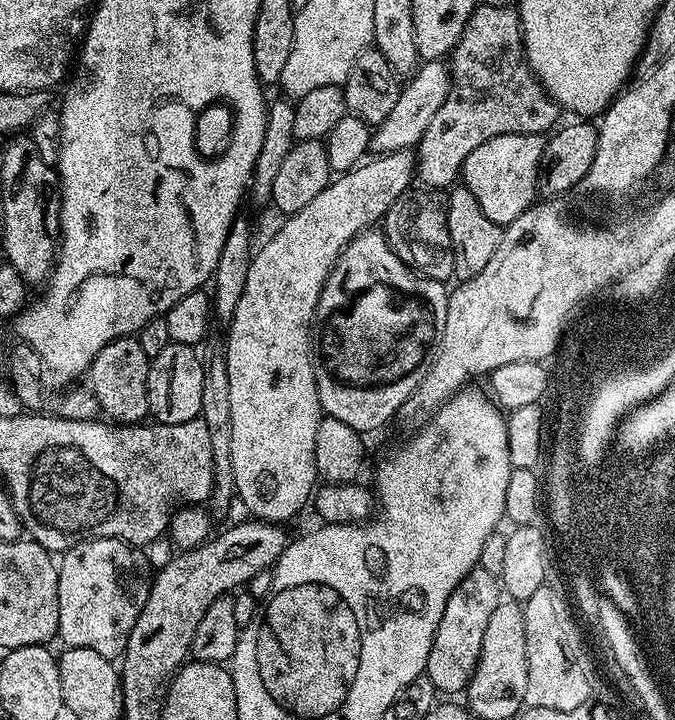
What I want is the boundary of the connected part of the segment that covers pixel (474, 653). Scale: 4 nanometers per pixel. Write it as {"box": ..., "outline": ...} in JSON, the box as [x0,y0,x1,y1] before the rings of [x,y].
{"box":[426,567,501,693],"outline":[[[482,567],[472,568],[470,574],[466,574],[466,578],[458,582],[458,586],[446,602],[446,610],[442,610],[442,622],[438,622],[438,630],[434,634],[434,642],[428,655],[426,675],[430,682],[434,682],[437,693],[463,693],[467,689],[480,657],[482,638],[486,635],[490,614],[494,614],[501,598],[501,581]]]}

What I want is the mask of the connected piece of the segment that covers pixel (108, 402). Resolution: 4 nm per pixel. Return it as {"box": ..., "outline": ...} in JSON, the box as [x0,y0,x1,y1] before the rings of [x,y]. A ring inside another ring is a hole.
{"box":[86,335,150,426],"outline":[[[135,335],[123,336],[98,350],[86,373],[87,387],[94,394],[101,413],[120,426],[139,424],[149,415],[148,366],[150,357]]]}

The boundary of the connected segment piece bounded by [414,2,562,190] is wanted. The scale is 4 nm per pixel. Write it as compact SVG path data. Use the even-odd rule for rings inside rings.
M477 3L462 30L462 38L458 38L450 53L450 71L452 85L446 102L442 102L438 114L434 114L430 126L426 126L426 134L422 134L420 143L414 149L415 175L419 183L421 180L424 183L421 185L428 190L444 190L455 185L463 173L466 158L470 158L470 150L482 146L482 142L490 142L490 138L498 138L502 134L548 134L557 127L556 119L562 116L560 105L541 86L539 78L532 73L532 68L524 57L524 35L520 14L515 7Z

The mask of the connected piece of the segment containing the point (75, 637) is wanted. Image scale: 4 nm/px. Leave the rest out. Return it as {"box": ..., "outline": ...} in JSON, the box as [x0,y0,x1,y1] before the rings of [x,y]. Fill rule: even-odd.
{"box":[58,536,154,658],"outline":[[[111,536],[110,538],[94,538],[93,540],[83,540],[82,542],[78,542],[74,546],[70,546],[69,548],[67,548],[58,560],[58,640],[61,640],[61,645],[70,648],[85,648],[86,650],[95,650],[96,653],[102,654],[103,656],[107,656],[109,658],[123,657],[126,646],[129,644],[128,639],[130,638],[130,630],[134,630],[134,622],[138,622],[138,614],[142,614],[142,606],[146,606],[146,598],[148,597],[148,595],[150,594],[150,590],[152,589],[153,575],[154,567],[148,561],[148,557],[143,547],[137,546],[135,544],[127,544],[125,540],[119,540],[118,538],[114,538],[113,536]]]}

